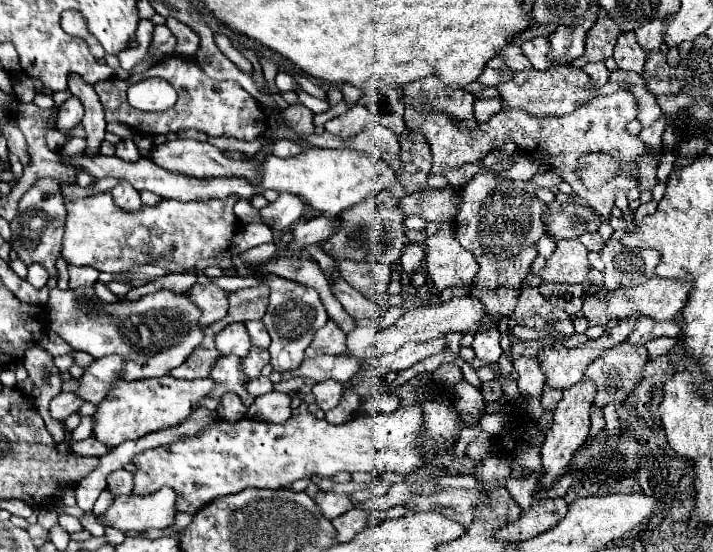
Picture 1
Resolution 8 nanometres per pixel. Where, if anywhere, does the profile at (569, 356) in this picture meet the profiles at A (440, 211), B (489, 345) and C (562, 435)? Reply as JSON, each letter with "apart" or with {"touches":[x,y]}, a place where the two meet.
{"A":"apart","B":"apart","C":{"touches":[573,385]}}

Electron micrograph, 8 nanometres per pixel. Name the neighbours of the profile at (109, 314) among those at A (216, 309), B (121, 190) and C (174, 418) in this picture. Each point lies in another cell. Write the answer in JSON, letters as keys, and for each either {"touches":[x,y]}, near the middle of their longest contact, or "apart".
{"A":{"touches":[199,309]},"B":"apart","C":{"touches":[147,377]}}

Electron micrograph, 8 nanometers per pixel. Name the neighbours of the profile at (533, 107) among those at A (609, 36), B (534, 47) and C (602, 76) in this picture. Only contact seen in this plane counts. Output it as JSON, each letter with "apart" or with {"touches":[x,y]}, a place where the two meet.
{"A":{"touches":[576,66]},"B":{"touches":[542,70]},"C":{"touches":[590,79]}}

